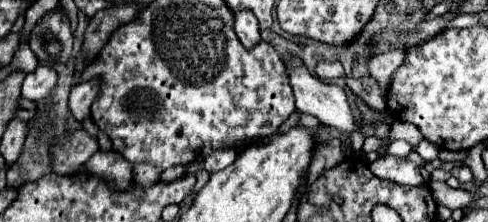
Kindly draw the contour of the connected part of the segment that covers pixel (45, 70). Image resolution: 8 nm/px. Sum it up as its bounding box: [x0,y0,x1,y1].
[22,65,56,101]

